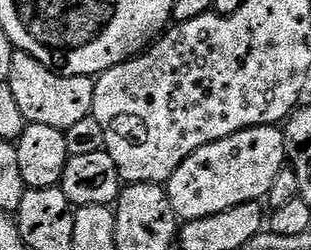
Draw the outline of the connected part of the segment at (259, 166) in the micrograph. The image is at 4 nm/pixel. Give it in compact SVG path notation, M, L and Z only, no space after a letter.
M254 126L237 132L233 136L225 136L225 140L205 144L201 148L197 148L197 152L193 152L193 156L185 159L181 168L177 168L177 172L173 172L173 176L165 184L167 198L171 201L169 210L181 220L190 220L208 218L217 212L237 208L237 204L259 202L266 199L269 188L273 188L273 180L277 177L277 172L285 169L286 161L285 140L279 126Z

